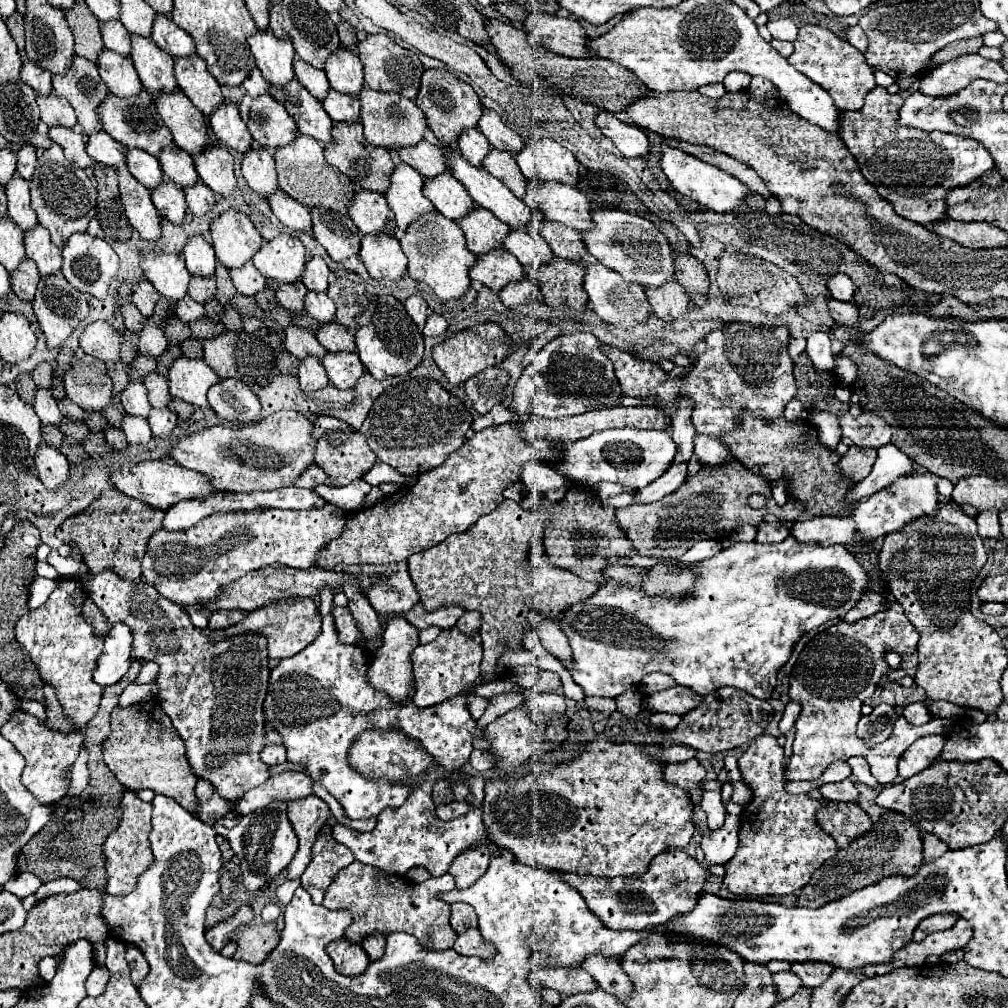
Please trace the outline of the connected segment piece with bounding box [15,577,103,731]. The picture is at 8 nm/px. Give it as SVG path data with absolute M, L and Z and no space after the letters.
M65 577L65 579L61 579L61 585L51 593L51 597L47 599L45 605L29 611L27 615L23 615L19 619L19 623L15 627L15 633L17 633L19 645L29 653L31 661L39 669L41 679L55 689L57 699L61 703L61 707L63 707L63 715L67 715L67 719L71 719L71 723L75 725L75 729L83 731L87 727L87 723L97 715L101 693L103 693L103 687L99 687L91 679L91 671L95 671L95 659L99 657L99 651L103 651L103 639L99 639L99 637L93 635L93 627L81 615L81 605L87 599L87 595L81 593L81 591L77 591L75 581L77 581L77 577Z

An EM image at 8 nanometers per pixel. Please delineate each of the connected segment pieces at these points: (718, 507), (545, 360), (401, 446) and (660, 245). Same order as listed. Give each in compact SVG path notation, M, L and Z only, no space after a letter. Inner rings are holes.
M731 459L715 469L703 467L697 477L685 481L683 487L679 487L675 495L667 495L667 499L649 505L631 505L625 509L617 509L615 519L619 523L619 529L633 543L639 555L679 559L701 539L723 539L739 525L757 525L763 519L765 511L757 511L747 505L747 495L751 493L763 493L767 501L771 501L771 513L777 515L781 521L795 521L805 511L803 501L799 499L787 499L783 507L775 505L773 497L769 495L769 481L763 475L741 467L739 461Z
M573 333L555 337L547 343L533 363L523 371L513 391L511 411L519 417L549 417L561 419L581 415L597 407L619 405L621 387L613 373L613 363L599 349L601 343L591 333Z
M407 379L387 389L373 403L371 413L367 415L359 431L367 437L367 443L373 449L373 453L379 457L379 461L399 469L405 475L421 475L441 465L453 451L457 451L465 443L465 433L469 431L471 421L473 421L471 413L465 409L465 405L457 397L447 393L439 383L431 379Z
M599 209L593 213L593 221L595 229L583 233L583 241L587 251L599 263L617 271L629 283L639 283L641 287L661 287L667 279L675 277L673 249L653 221L617 209Z

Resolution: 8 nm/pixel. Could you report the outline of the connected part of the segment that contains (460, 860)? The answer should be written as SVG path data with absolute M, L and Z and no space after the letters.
M469 849L465 853L461 853L449 867L449 873L455 877L455 887L457 889L465 889L471 887L485 871L487 865L491 861L491 853L489 849Z

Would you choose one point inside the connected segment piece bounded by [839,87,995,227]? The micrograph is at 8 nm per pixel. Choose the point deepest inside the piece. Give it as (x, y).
(912, 169)

